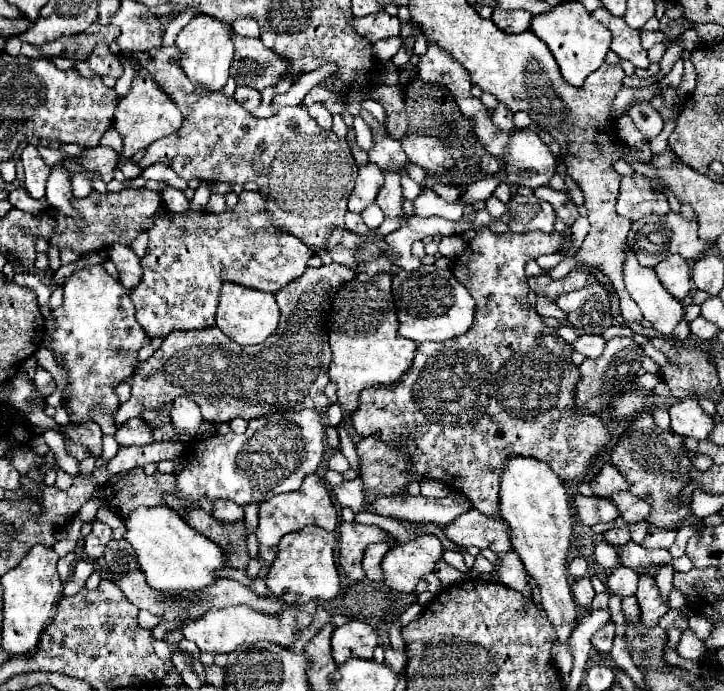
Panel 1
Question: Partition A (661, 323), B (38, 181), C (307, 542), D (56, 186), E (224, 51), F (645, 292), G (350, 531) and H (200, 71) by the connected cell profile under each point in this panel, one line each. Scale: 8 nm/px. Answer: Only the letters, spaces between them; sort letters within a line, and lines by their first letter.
A F
B
C
D
E H
G

